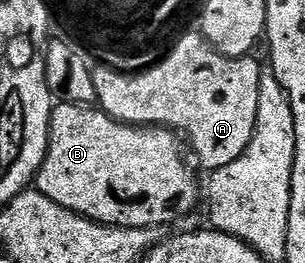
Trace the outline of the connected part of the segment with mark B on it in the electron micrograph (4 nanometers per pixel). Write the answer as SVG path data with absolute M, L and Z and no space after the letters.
M56 102L51 109L47 156L34 186L49 201L92 223L163 229L166 223L185 218L201 203L201 183L195 180L179 139L166 127L118 123L94 106Z

